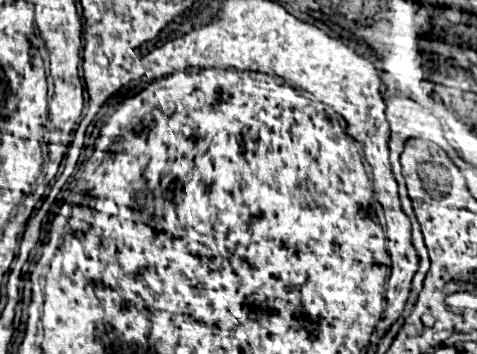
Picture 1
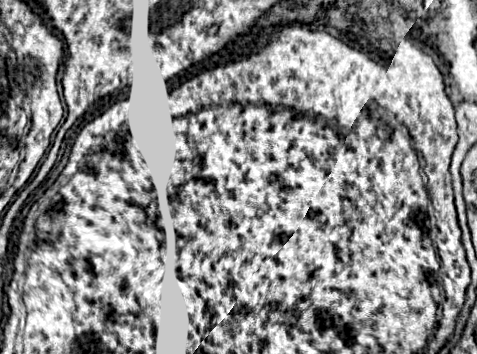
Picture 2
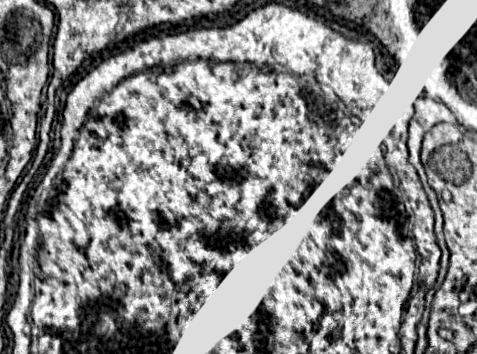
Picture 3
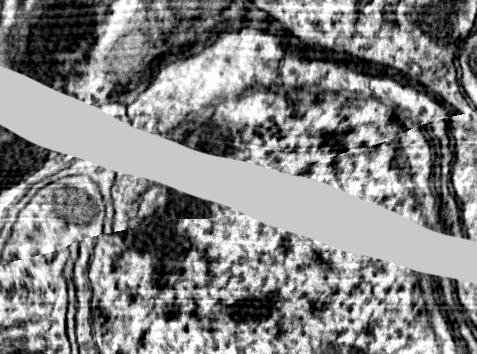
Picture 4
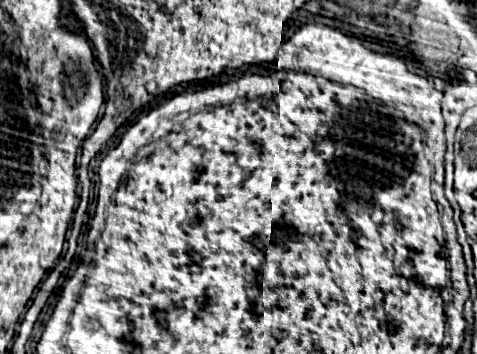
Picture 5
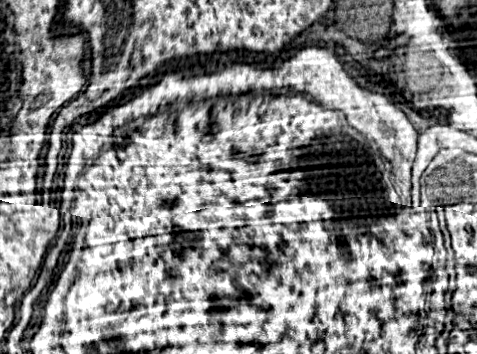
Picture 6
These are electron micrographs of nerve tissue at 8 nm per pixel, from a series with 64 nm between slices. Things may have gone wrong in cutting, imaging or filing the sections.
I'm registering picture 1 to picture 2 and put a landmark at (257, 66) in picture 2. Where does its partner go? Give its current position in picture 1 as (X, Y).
(224, 37)

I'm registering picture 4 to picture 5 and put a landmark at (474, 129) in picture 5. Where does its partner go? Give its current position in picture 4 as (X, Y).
(83, 196)

